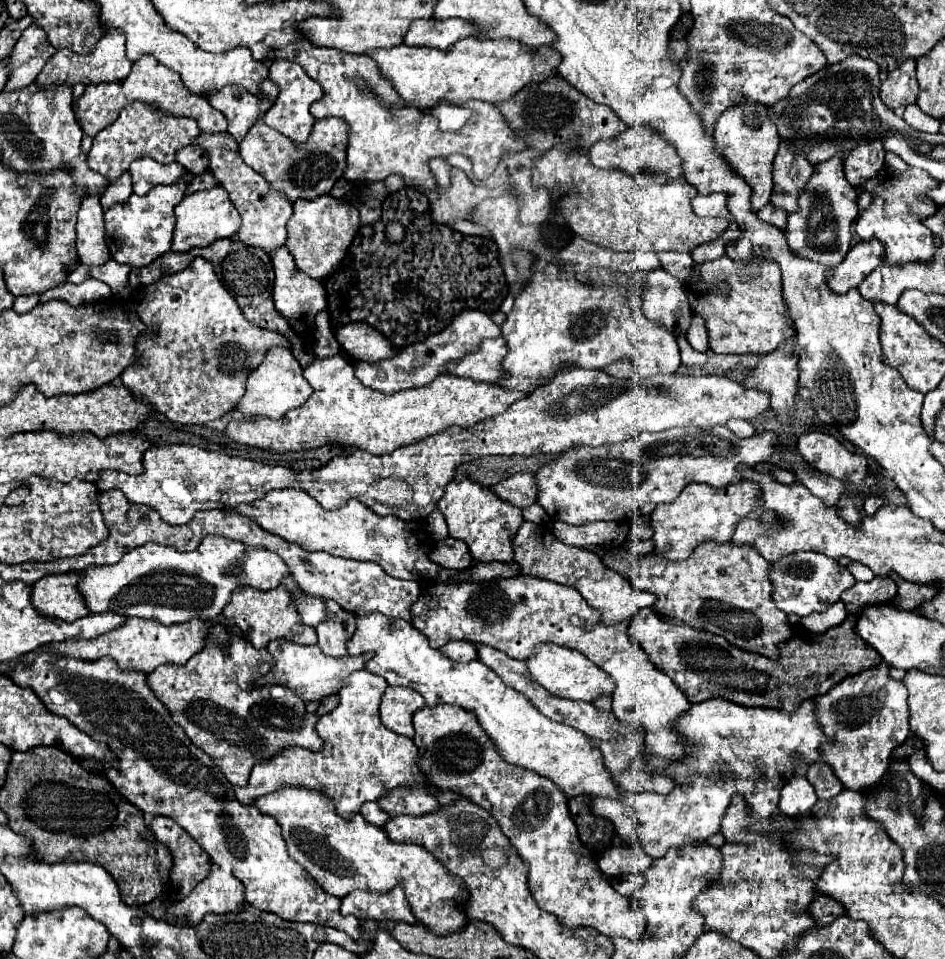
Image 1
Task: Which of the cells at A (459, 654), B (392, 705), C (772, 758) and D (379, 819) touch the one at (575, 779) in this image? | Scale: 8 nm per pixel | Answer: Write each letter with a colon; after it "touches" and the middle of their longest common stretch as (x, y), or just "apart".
A: touches (456, 660)
B: touches (411, 688)
C: touches (610, 798)
D: apart

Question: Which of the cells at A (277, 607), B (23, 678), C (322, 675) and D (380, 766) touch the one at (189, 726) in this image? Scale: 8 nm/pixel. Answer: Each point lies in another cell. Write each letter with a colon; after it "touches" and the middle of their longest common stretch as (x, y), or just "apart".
A: touches (252, 644)
B: touches (186, 733)
C: touches (276, 683)
D: touches (284, 749)

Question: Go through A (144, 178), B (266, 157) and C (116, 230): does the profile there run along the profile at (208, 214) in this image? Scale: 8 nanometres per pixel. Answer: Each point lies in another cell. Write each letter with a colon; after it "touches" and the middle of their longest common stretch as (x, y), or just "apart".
A: apart
B: apart
C: touches (174, 221)

